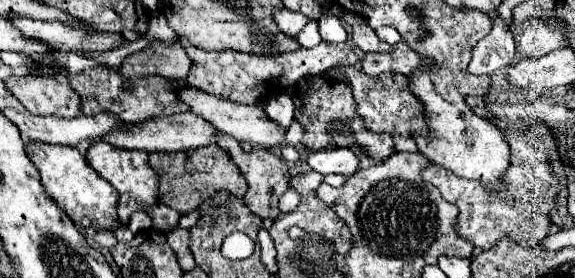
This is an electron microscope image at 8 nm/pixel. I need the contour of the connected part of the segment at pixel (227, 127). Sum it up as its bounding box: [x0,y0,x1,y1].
[178,87,286,149]

